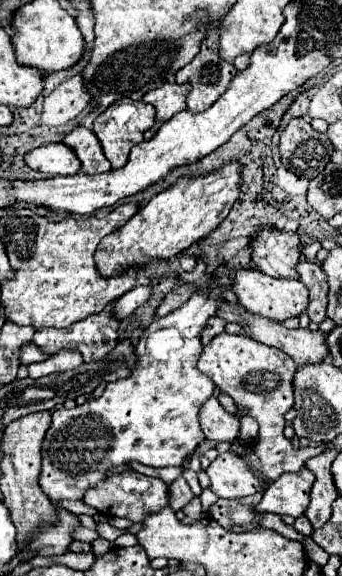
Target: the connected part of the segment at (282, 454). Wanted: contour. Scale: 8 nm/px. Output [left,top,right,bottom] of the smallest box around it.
[198,332,322,498]

